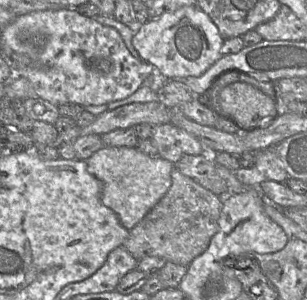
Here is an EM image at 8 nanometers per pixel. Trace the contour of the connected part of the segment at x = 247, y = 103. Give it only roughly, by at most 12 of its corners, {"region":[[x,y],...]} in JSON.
{"region":[[246,83],[220,93],[221,109],[244,128],[266,125],[272,99]]}

